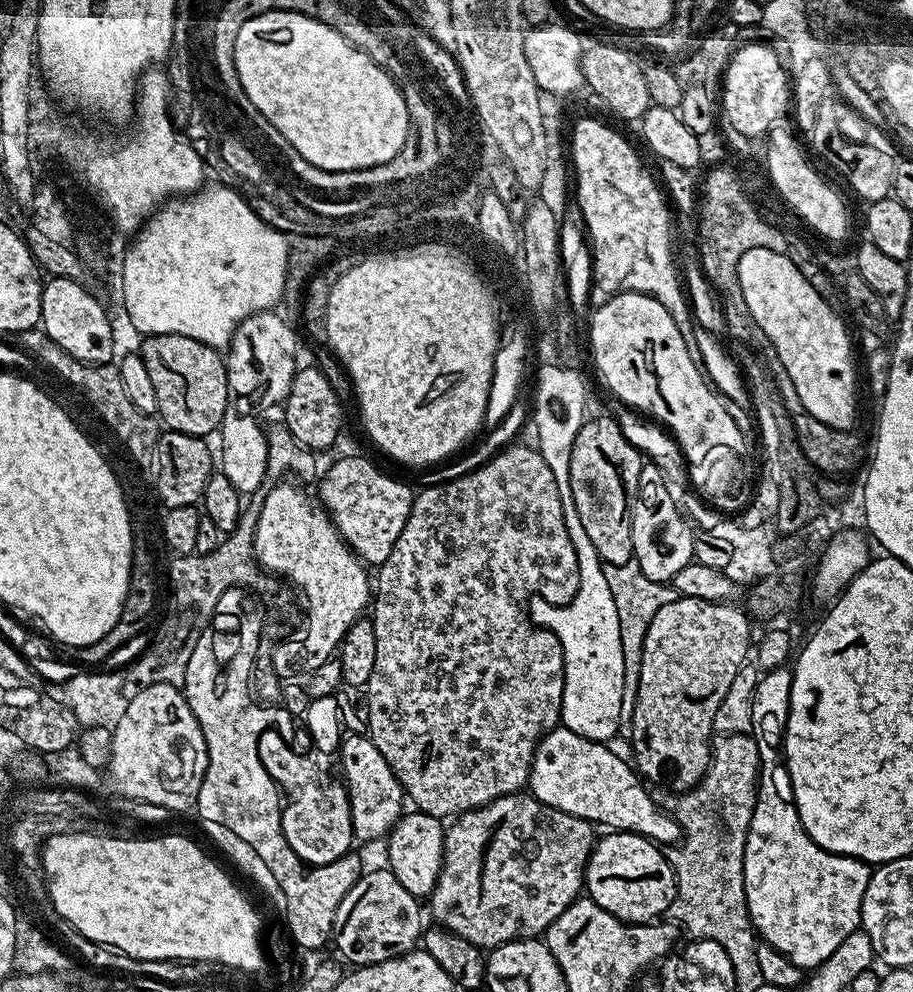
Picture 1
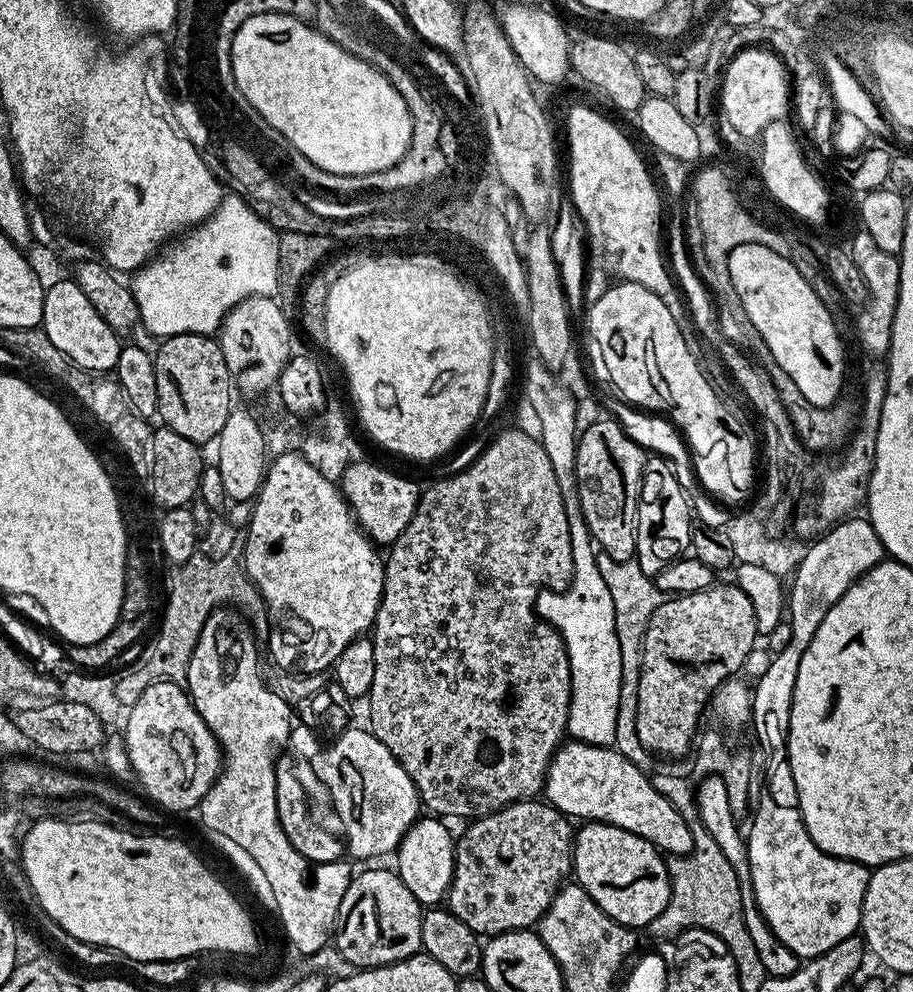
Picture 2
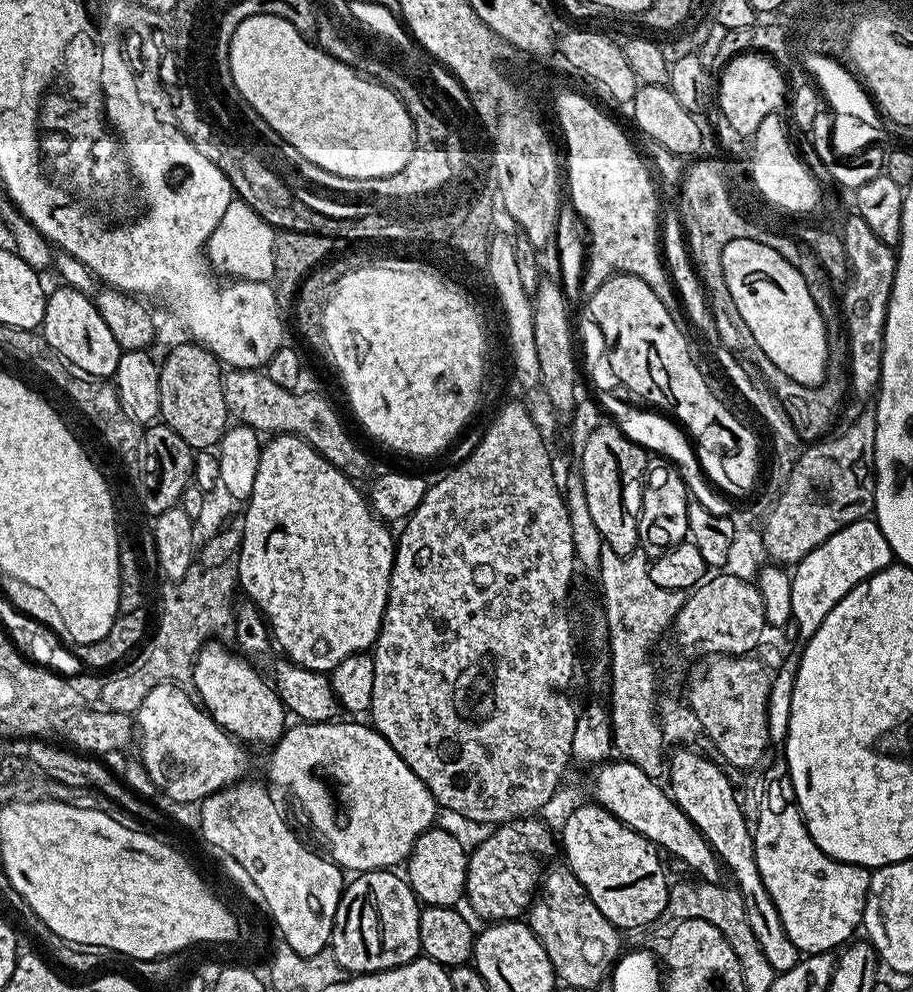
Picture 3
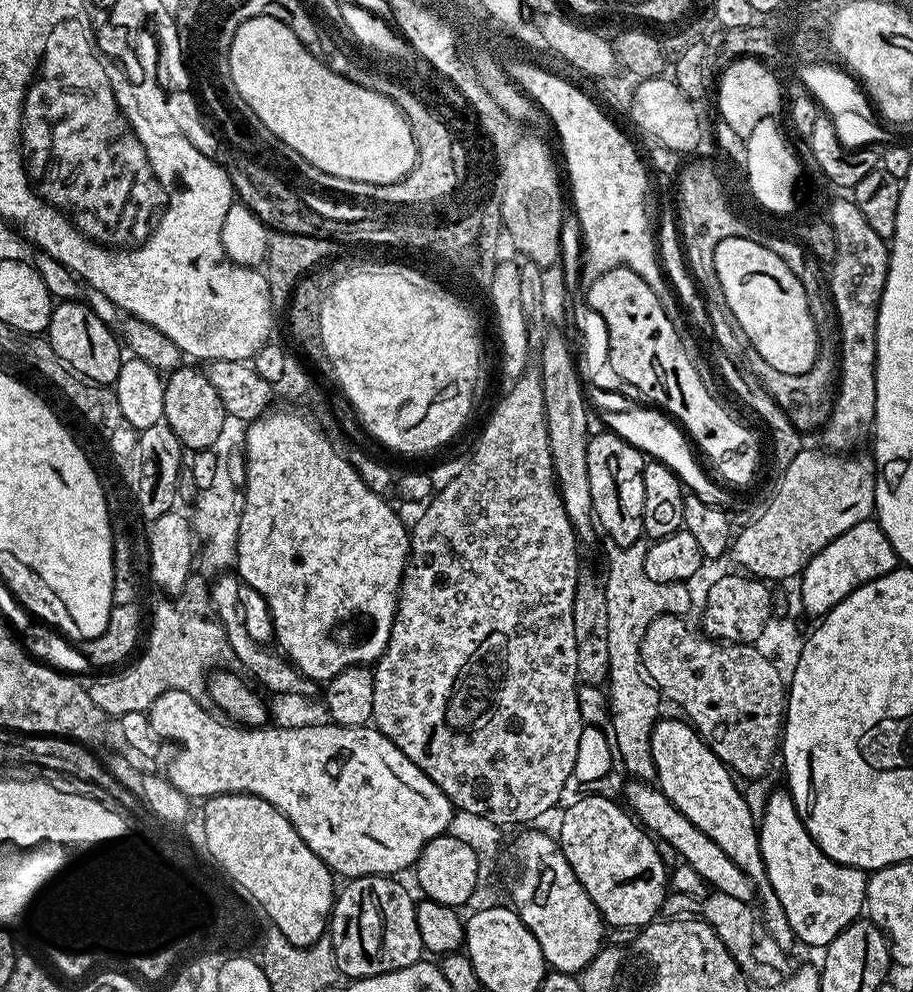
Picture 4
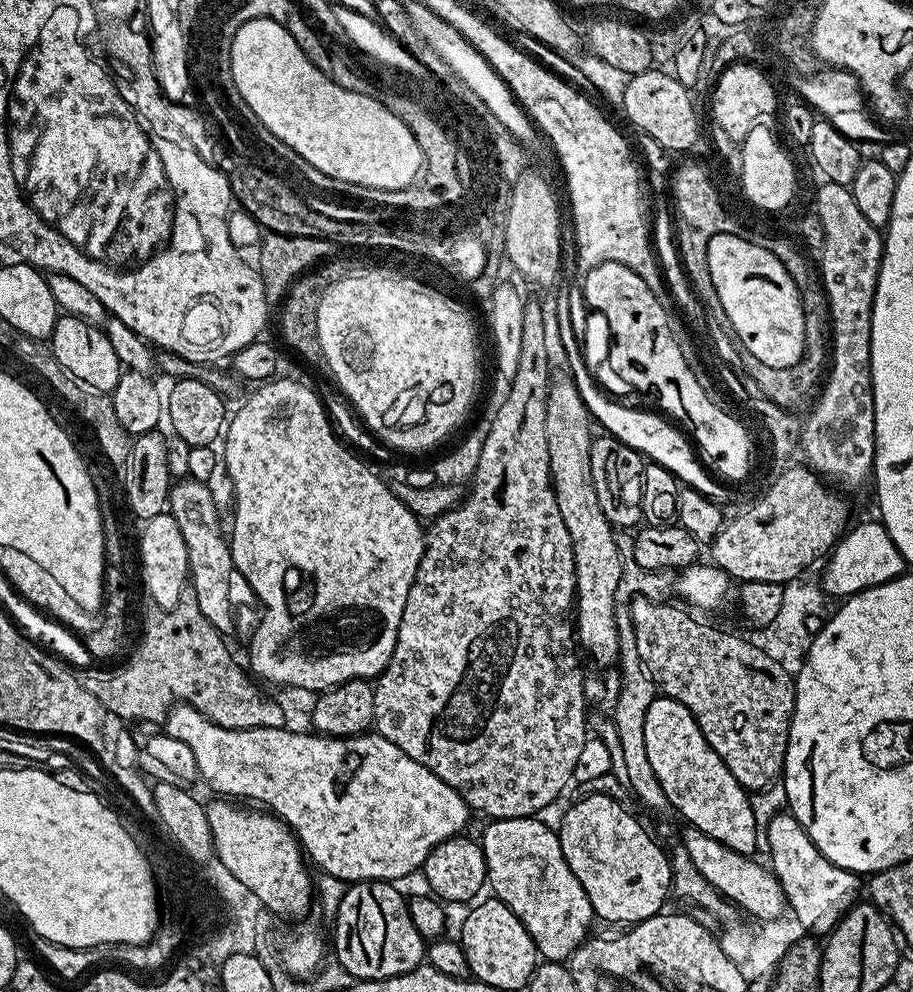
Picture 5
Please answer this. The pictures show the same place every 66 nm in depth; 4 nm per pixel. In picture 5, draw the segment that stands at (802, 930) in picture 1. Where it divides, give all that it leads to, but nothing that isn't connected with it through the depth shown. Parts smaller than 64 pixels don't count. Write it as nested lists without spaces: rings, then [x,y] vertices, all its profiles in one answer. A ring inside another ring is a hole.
[[[779,814],[774,817],[767,832],[769,848],[766,856],[767,859],[772,859],[770,861],[772,873],[776,875],[782,886],[784,899],[791,915],[802,924],[805,933],[831,932],[837,922],[851,908],[856,907],[861,899],[861,877],[826,859],[818,850],[818,846],[814,846],[804,827],[790,814]]]

